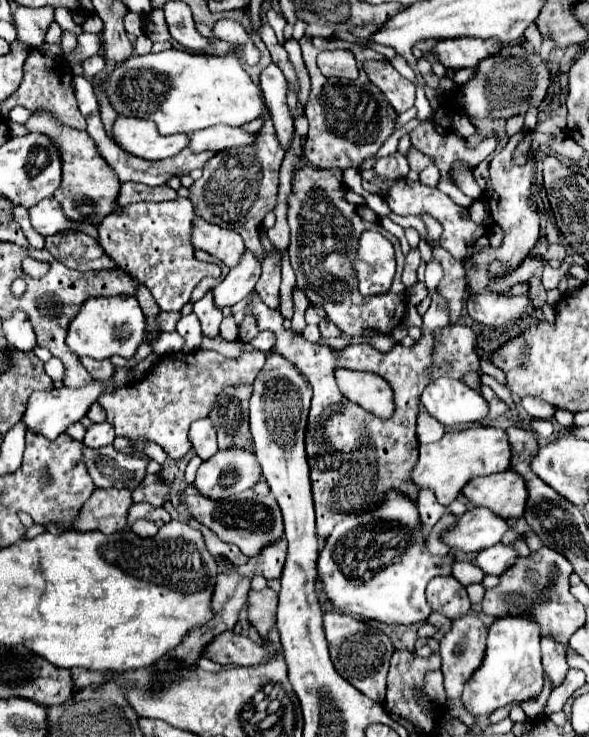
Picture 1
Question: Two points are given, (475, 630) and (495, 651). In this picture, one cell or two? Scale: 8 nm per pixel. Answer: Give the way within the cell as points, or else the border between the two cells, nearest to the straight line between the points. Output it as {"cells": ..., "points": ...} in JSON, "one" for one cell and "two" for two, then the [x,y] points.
{"cells":"two","points":[[461,699],[466,682],[469,682],[471,675],[474,675],[474,672],[481,666],[485,656],[489,628]]}

